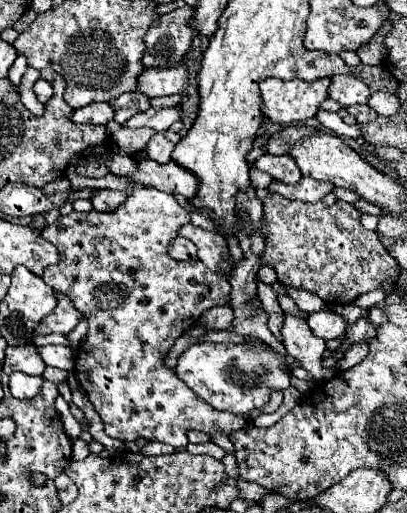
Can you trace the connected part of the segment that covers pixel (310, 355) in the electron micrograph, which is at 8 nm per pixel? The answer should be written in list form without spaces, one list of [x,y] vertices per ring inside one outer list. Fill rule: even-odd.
[[[284,312],[284,324],[282,324],[282,344],[286,352],[302,362],[302,368],[308,370],[318,382],[334,378],[336,370],[328,370],[322,366],[322,352],[324,342],[310,334],[310,328],[306,326],[306,320],[300,316],[292,316]]]

